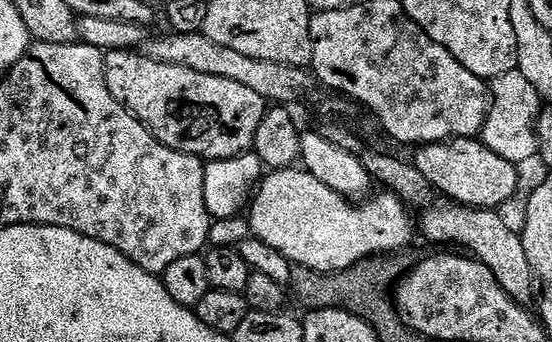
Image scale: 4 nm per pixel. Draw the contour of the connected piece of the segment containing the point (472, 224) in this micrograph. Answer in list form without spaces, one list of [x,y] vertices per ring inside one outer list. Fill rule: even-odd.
[[[449,201],[440,203],[431,205],[421,212],[423,214],[422,223],[420,219],[421,238],[423,235],[430,243],[455,243],[458,246],[455,248],[465,249],[473,258],[488,265],[488,269],[492,269],[492,277],[500,281],[508,297],[512,297],[517,303],[523,305],[533,304],[536,299],[536,284],[532,267],[528,265],[528,253],[524,253],[522,236],[507,230],[500,221],[497,210],[485,207],[464,207],[460,203]]]

